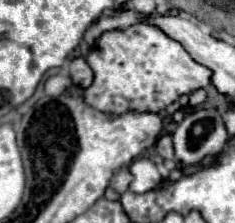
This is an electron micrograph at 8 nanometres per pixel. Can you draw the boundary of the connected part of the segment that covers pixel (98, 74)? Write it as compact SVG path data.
M149 23L105 31L87 55L87 63L95 77L83 91L83 99L87 105L107 115L125 115L129 111L163 113L181 95L191 95L195 89L207 89L213 75L205 65L191 61L191 55L181 43L169 39Z

